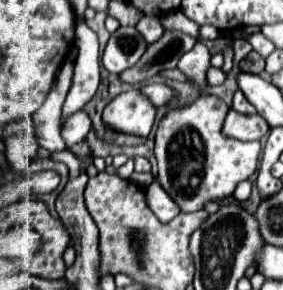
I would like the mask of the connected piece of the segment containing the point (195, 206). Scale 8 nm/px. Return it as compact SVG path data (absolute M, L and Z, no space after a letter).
M196 44L180 58L178 70L194 84L198 96L190 104L166 112L158 122L154 136L158 182L172 196L172 200L180 206L182 212L196 212L208 200L222 200L230 196L238 182L248 180L256 172L258 158L262 152L260 142L234 142L222 138L222 122L228 114L228 106L218 96L204 92L204 88L208 88L208 68L210 52L204 44Z

